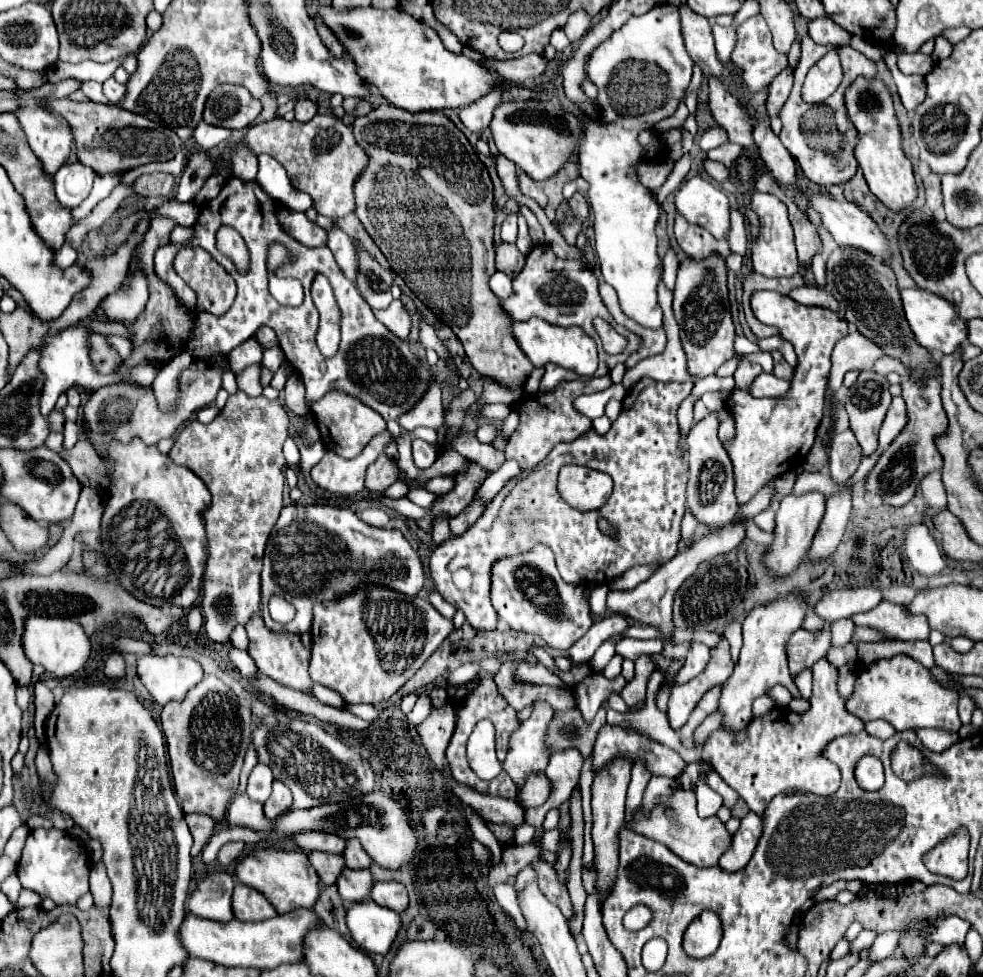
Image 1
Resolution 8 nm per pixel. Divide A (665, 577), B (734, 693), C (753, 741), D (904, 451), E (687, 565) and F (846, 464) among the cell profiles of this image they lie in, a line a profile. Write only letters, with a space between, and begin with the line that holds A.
A E
B
C
D
F

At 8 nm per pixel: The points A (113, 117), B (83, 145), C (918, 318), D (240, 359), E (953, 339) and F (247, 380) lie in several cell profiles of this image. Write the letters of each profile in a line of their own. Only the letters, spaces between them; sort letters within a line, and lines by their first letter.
A B
C E
D
F

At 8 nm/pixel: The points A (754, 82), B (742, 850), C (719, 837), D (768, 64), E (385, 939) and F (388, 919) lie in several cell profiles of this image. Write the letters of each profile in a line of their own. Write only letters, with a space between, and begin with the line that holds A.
A D
B
C
E F

